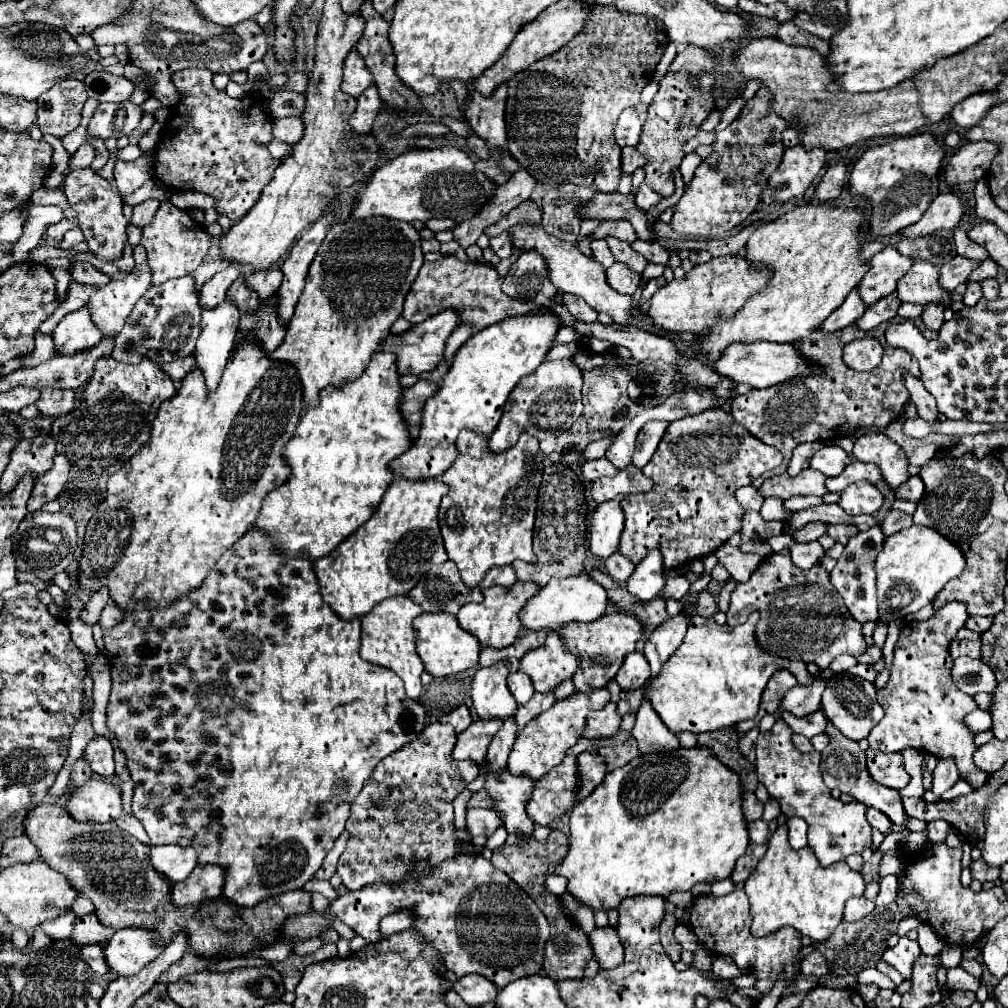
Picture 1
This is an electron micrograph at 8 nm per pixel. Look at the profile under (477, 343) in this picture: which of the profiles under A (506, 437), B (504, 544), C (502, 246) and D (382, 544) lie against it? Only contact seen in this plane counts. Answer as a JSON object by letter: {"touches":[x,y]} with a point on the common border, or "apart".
{"A":{"touches":[511,393]},"B":{"touches":[456,447]},"C":"apart","D":{"touches":[416,480]}}

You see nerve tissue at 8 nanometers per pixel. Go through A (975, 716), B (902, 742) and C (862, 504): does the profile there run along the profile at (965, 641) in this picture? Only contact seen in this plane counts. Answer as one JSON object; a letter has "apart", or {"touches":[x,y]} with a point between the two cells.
{"A":"apart","B":{"touches":[950,641]},"C":"apart"}

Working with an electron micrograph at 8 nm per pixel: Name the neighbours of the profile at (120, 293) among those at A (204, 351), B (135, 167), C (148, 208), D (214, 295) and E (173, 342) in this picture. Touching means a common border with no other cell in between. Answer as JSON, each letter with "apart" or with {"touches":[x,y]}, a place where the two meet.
{"A":"apart","B":"apart","C":"apart","D":"apart","E":{"touches":[131,312]}}

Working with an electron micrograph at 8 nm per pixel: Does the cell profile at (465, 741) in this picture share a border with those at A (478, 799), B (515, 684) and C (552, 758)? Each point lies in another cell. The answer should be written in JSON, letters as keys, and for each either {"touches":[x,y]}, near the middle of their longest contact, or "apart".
{"A":"apart","B":"apart","C":"apart"}

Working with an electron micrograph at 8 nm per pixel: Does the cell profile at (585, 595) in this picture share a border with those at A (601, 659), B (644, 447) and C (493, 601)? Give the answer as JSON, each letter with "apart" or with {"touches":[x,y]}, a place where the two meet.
{"A":{"touches":[581,622]},"B":"apart","C":{"touches":[522,607]}}

